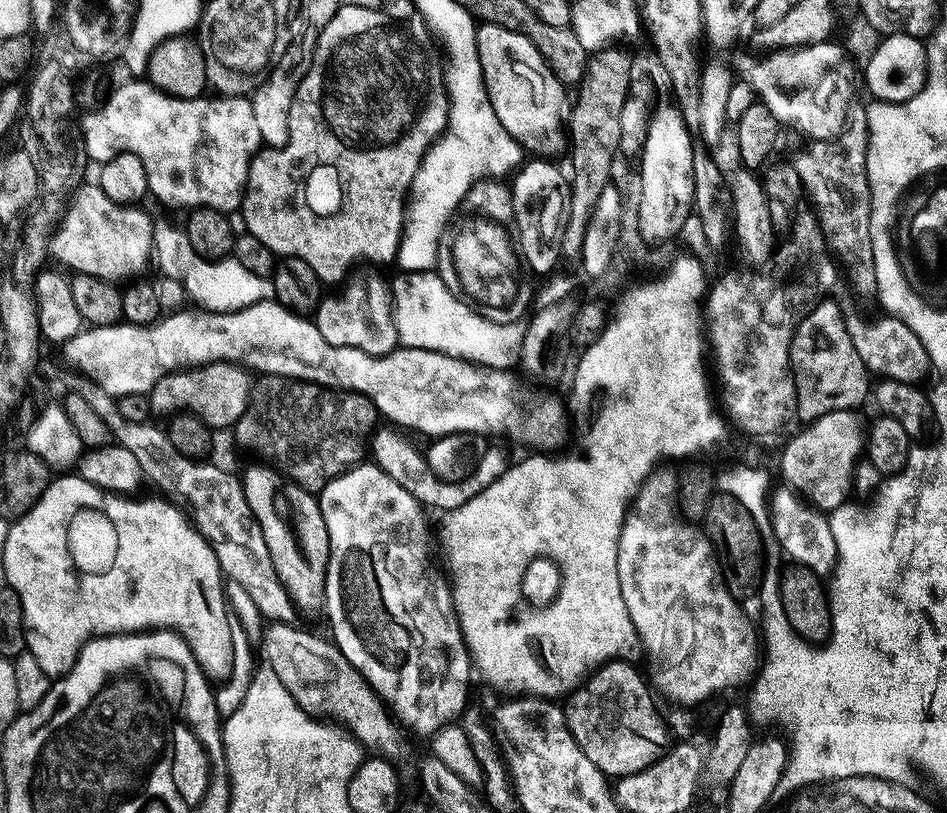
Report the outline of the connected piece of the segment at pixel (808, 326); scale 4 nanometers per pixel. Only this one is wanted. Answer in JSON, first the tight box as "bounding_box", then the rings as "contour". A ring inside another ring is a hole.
{"bounding_box":[789,299,870,422],"contour":[[[821,299],[816,308],[809,311],[796,325],[789,346],[791,370],[796,383],[796,416],[811,422],[834,410],[859,409],[864,399],[869,399],[870,373],[858,358],[854,342],[850,342],[850,330],[846,330],[846,313],[832,300]]]}

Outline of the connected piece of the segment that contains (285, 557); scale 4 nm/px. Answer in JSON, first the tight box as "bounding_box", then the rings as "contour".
{"bounding_box":[242,467,330,613],"contour":[[[259,467],[242,472],[242,483],[246,502],[250,502],[250,510],[262,530],[262,538],[266,538],[266,550],[270,550],[274,570],[301,613],[323,613],[330,534],[326,534],[319,499],[306,489],[285,480],[275,469]]]}

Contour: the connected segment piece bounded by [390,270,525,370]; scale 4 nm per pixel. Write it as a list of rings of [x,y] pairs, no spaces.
[[[435,271],[404,272],[390,284],[392,302],[396,309],[396,329],[400,344],[405,348],[425,348],[431,352],[441,352],[447,356],[456,356],[459,360],[467,360],[488,368],[511,369],[512,363],[521,359],[525,325],[517,322],[514,324],[499,324],[490,322],[485,316],[475,312],[458,299],[452,290],[442,282],[442,278]]]

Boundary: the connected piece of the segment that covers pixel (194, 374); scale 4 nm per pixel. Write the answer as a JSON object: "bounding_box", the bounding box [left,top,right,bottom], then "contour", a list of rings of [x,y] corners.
{"bounding_box":[147,364,249,430],"contour":[[[203,364],[200,368],[170,372],[163,376],[147,393],[147,398],[152,403],[153,413],[161,412],[165,418],[173,414],[191,414],[213,430],[231,429],[248,405],[248,376],[249,373],[239,364]]]}

